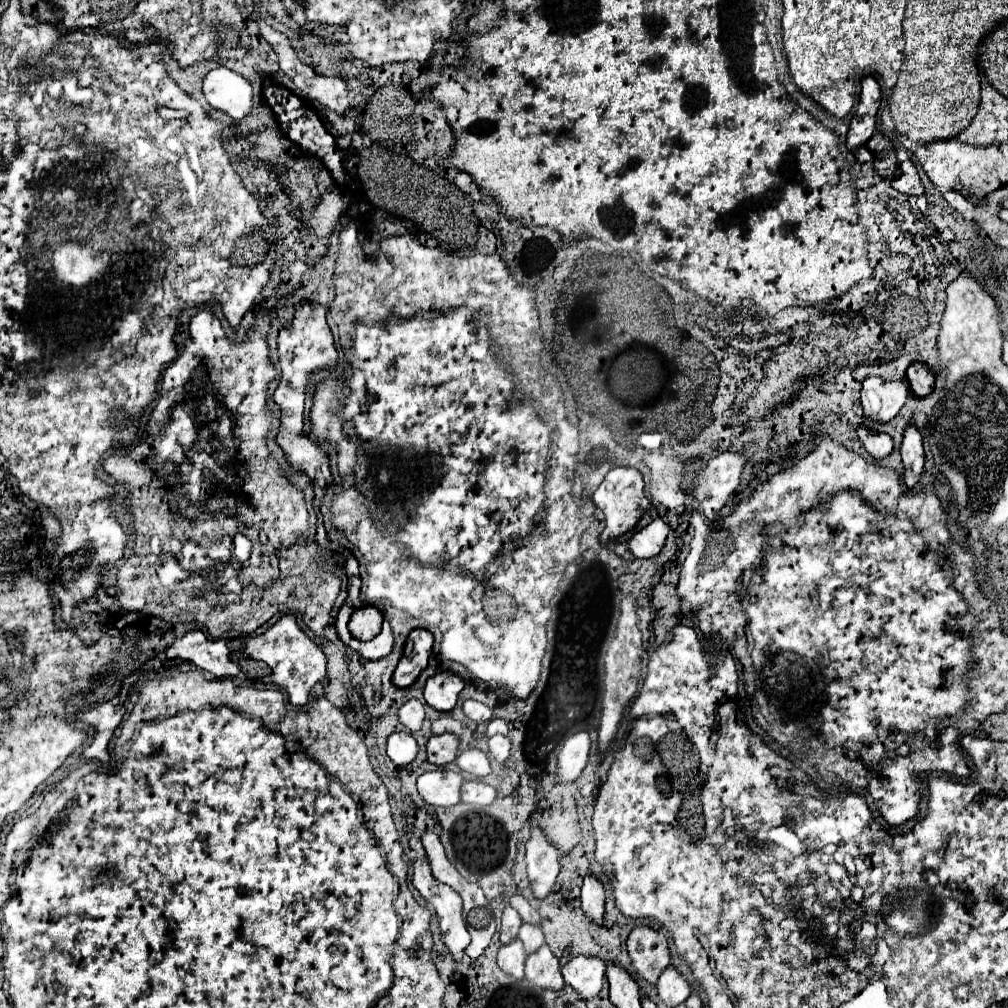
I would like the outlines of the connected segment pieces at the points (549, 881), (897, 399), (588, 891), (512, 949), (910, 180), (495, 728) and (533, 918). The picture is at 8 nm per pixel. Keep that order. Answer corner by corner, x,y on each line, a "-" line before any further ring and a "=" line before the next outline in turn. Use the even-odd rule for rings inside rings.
532,826
530,840
526,844
526,862
528,862
528,878
530,888
536,898
544,898
556,882
560,872
560,852
556,846
546,838
540,826
=
868,376
862,382
862,408
870,420
890,422
910,396
910,384
904,378
900,380
882,380
=
588,872
584,878
580,900
582,900
582,910
586,912
588,918
600,918
602,920
606,892
604,892
602,882
592,872
=
514,938
508,944
502,944
498,950
498,966
502,968
502,972
514,976
514,978
524,978
524,960
526,960
526,952
522,948
522,940
=
904,160
900,164
900,168
902,168
902,174
892,180
892,188
896,188
898,192
904,192
904,194
910,194
910,196
924,194
924,186
920,182
916,164
912,160
=
492,718
492,720
488,722
488,736
494,736
494,734
504,734
504,736
508,736
508,724
506,724
506,720
502,720
502,718
=
514,894
514,896
510,898
510,904
518,910
518,914
520,914
520,918
522,918
524,922
528,922
528,924
540,924
540,914
538,914
538,910
534,910
524,896

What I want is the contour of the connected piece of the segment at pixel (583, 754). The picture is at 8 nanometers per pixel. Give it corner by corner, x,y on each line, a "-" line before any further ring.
584,730
576,732
564,742
558,756
558,776
562,784
574,782
580,776
580,772
588,762
588,754
590,754
590,736

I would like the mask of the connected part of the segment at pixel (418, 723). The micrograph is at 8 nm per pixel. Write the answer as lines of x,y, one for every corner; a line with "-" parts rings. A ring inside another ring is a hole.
408,700
400,710
398,710
398,720
404,724
410,732
416,732
422,728
424,722
424,706
420,700

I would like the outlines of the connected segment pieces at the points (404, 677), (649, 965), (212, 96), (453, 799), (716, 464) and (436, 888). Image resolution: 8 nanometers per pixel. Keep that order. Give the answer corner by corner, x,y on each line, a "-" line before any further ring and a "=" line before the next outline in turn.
416,628
410,632
410,640
414,644
410,654
404,654
394,670
392,682
398,688
408,688
418,674
428,666
428,658
432,654
432,634
424,628
=
636,926
630,932
628,952
636,972
650,984
656,984
658,976
670,964
670,948
666,936
650,926
=
224,66
214,68
204,78
204,96
212,108
218,108
240,122
252,112
252,84
244,76
=
434,770
418,778
420,796
432,806
454,806
460,802
464,778
452,770
=
722,452
716,458
712,458
702,472
698,472
694,476
692,488
696,490
696,500
702,504
702,510
704,510
704,514
706,514
708,520
714,520
716,512
726,504
726,500
730,498
730,494
738,488
740,474
742,474
746,462
748,462
748,458
744,454
740,454
740,452
=
412,836
412,838
410,838
410,848
416,850
416,862
414,862
412,884
414,884
414,888
422,894
422,898
434,906
436,916
440,918
442,940
444,940
444,944
448,946
450,954
454,956
454,960
462,960
464,950
466,950
466,946
470,944
470,934
468,934
466,924
464,924
464,918
462,918
462,898
460,898
460,894
458,894
454,888
450,888
450,886
446,886
446,884
442,884
442,882
438,882
438,880
434,880
434,876
432,876
432,872
430,872
428,858
426,858
426,850
422,848
422,842
420,842
418,836

